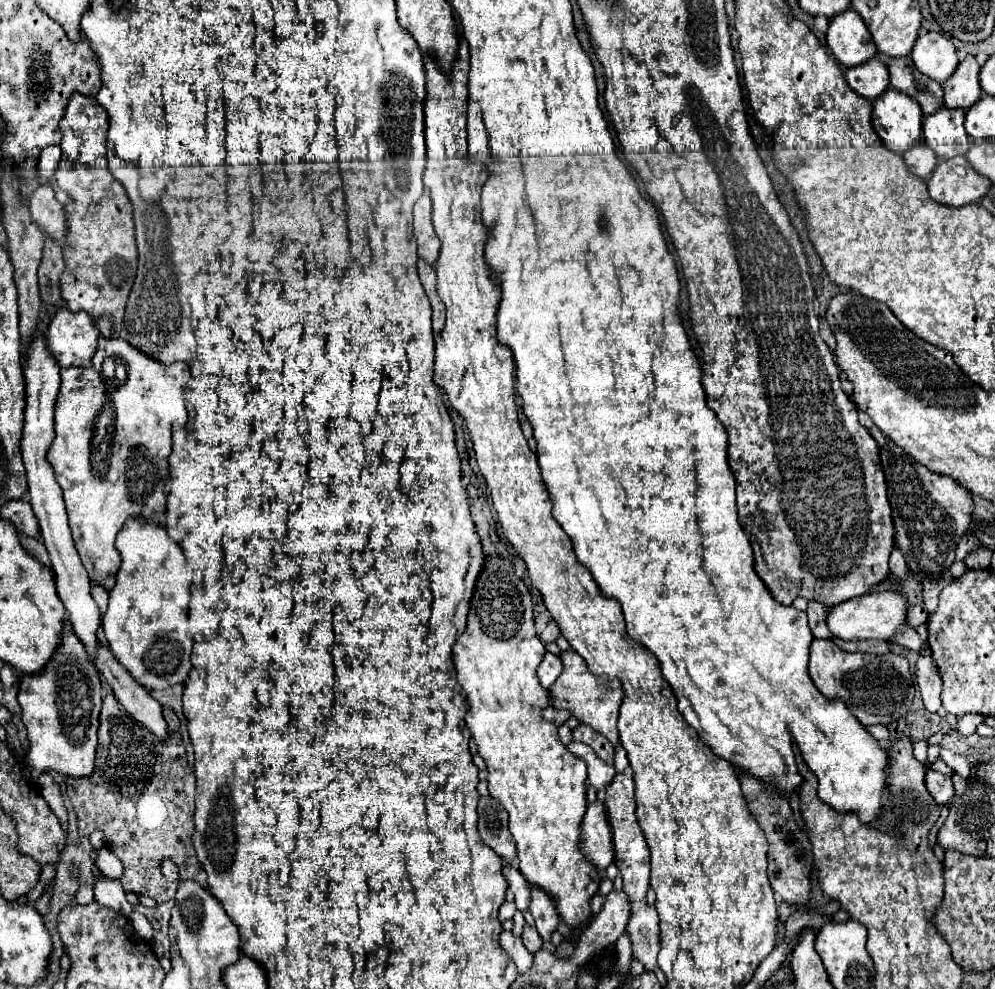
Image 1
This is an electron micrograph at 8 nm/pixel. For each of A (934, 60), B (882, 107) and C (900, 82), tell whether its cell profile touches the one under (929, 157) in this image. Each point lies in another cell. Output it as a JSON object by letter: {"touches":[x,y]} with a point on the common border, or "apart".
{"A":"apart","B":{"touches":[909,148]},"C":"apart"}

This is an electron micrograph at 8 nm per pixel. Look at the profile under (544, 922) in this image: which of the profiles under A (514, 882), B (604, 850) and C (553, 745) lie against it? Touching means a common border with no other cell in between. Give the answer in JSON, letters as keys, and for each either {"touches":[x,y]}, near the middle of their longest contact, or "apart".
{"A":{"touches":[530,898]},"B":"apart","C":{"touches":[548,898]}}

